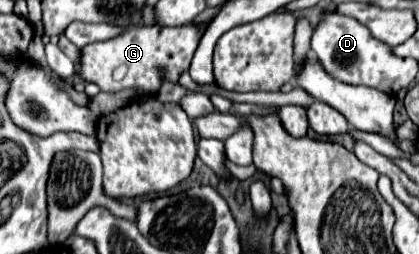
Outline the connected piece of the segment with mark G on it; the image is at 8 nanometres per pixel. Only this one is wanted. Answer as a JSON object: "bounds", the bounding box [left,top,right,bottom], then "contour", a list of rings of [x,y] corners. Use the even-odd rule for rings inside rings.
{"bounds":[76,21,210,91],"contour":[[[210,21],[194,27],[158,27],[158,25],[134,25],[120,37],[90,43],[80,49],[76,75],[86,83],[96,83],[102,91],[122,91],[138,87],[142,91],[158,91],[162,77],[160,69],[166,69],[170,81],[178,81],[180,73],[190,67],[194,51],[208,29]]]}

